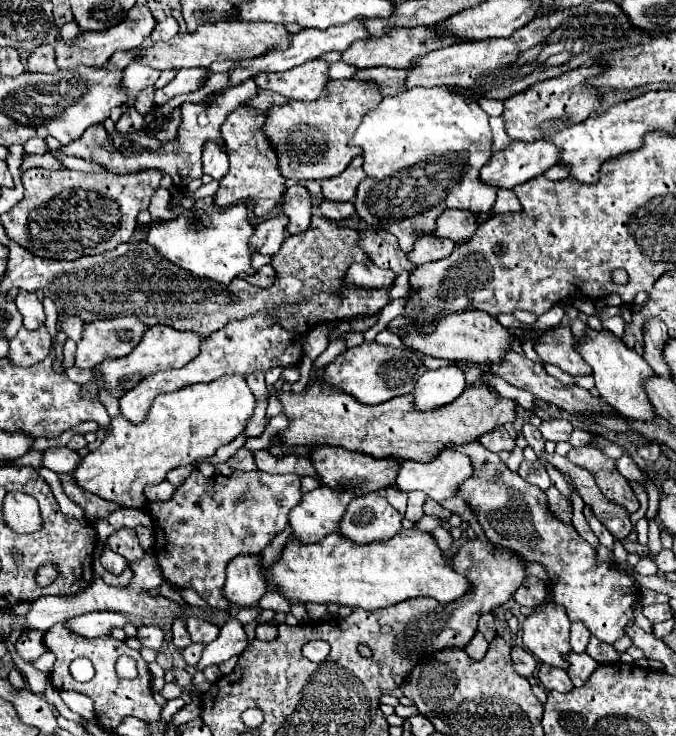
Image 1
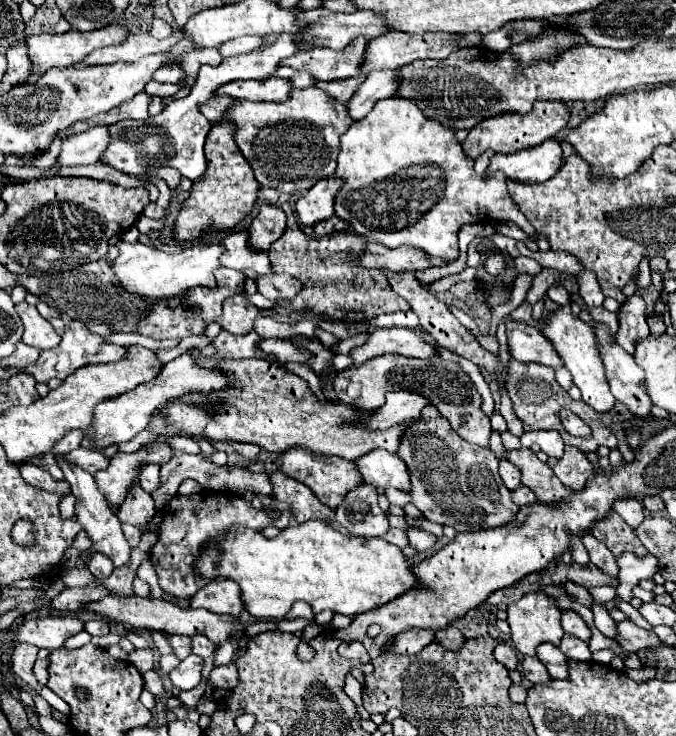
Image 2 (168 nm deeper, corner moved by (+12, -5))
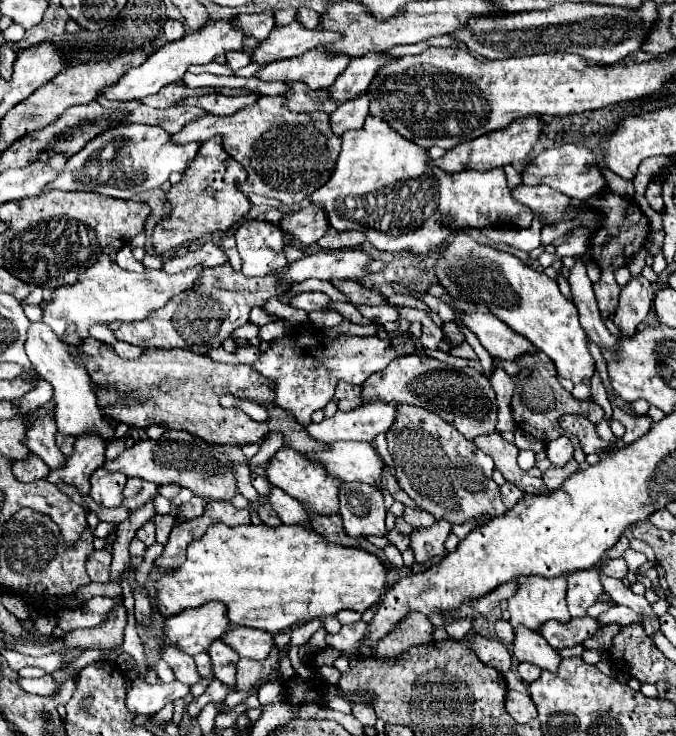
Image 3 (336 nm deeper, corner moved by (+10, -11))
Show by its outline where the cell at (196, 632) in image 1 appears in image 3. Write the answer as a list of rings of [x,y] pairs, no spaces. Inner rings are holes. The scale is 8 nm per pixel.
[[[216,639],[210,649],[208,649],[210,661],[212,661],[212,671],[214,677],[220,679],[226,685],[236,685],[236,663],[238,663],[238,653],[232,651],[226,643],[220,643],[220,639]]]

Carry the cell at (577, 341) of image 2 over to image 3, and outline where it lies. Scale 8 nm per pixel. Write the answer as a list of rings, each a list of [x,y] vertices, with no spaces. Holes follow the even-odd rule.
[[[458,233],[438,255],[434,273],[454,301],[466,301],[488,309],[544,351],[554,361],[560,377],[572,383],[590,381],[594,377],[596,365],[588,349],[588,335],[578,323],[578,311],[544,273],[534,271],[510,253],[480,245],[466,233]]]

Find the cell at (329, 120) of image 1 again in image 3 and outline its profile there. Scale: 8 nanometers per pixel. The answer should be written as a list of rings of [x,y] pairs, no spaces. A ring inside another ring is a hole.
[[[260,97],[252,107],[244,107],[228,117],[200,117],[176,133],[174,141],[204,143],[214,135],[224,137],[226,151],[248,171],[246,193],[276,197],[288,207],[302,203],[322,187],[334,173],[340,155],[340,137],[330,131],[330,115],[324,111],[292,113],[284,97]]]

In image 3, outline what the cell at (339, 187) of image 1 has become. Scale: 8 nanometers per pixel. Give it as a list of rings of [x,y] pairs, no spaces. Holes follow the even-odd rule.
[[[310,203],[308,207],[302,207],[298,213],[284,217],[278,225],[282,227],[284,233],[290,233],[296,241],[304,245],[316,243],[322,235],[326,235],[330,227],[324,209],[314,203]]]

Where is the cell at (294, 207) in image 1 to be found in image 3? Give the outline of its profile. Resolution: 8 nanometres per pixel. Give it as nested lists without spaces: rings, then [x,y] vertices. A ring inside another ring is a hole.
[[[248,219],[236,229],[236,249],[242,257],[242,273],[246,277],[264,277],[278,267],[286,265],[286,257],[282,253],[282,229],[276,223],[270,221],[258,221],[258,219]]]

